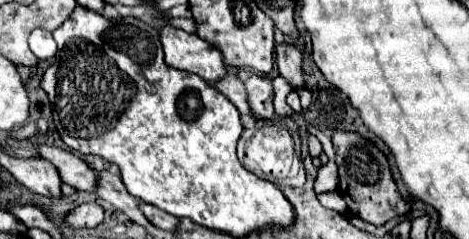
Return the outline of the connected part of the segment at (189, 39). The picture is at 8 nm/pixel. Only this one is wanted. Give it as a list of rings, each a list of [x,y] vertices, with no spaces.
[[[163,25],[159,29],[159,39],[165,51],[165,63],[169,67],[195,73],[209,83],[225,75],[223,55],[201,37]]]

